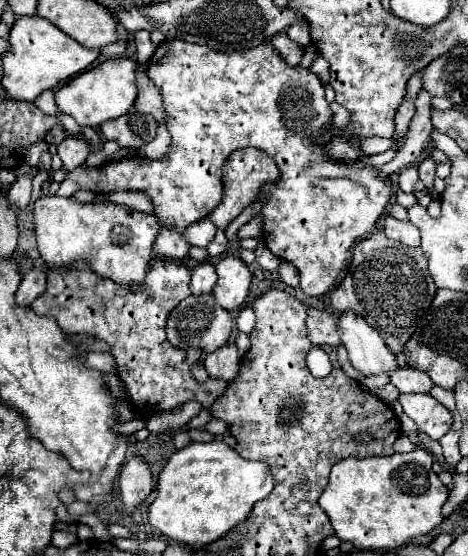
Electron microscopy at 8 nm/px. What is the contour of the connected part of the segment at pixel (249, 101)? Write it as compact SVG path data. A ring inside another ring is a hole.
M166 39L158 45L152 59L148 61L148 77L158 87L164 111L168 119L168 131L172 135L170 153L166 159L152 161L140 155L130 155L118 161L110 161L100 167L88 167L80 165L80 169L74 169L66 175L66 179L60 183L58 195L72 197L80 189L100 191L108 193L114 189L132 189L132 191L144 191L154 203L154 213L158 221L164 225L160 231L154 253L158 257L170 257L170 259L186 259L188 257L188 243L182 241L180 233L186 225L196 223L210 215L220 205L222 197L222 165L226 157L238 149L238 147L256 147L260 151L266 151L270 155L278 169L280 179L264 189L264 193L270 193L268 203L262 207L264 217L264 241L268 249L300 271L300 289L306 295L324 295L328 293L336 279L340 277L340 271L346 263L346 257L350 249L364 239L380 219L380 215L386 211L386 205L392 195L392 183L390 179L380 181L378 171L374 167L368 169L368 185L360 185L350 179L324 179L318 169L320 163L326 161L322 147L318 147L314 141L322 133L322 127L332 117L332 111L328 109L328 103L324 99L324 87L320 79L306 67L292 67L286 65L280 57L274 45L270 41L246 49L246 51L234 51L234 53L218 53L218 51L206 51L204 45L194 45L178 39Z

